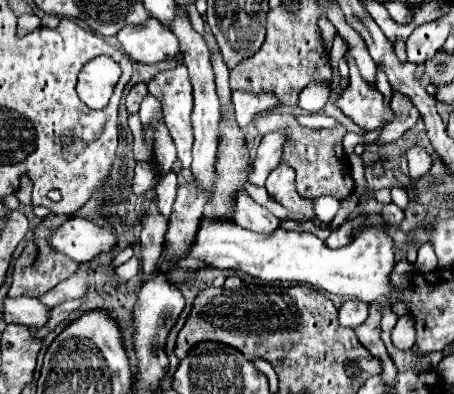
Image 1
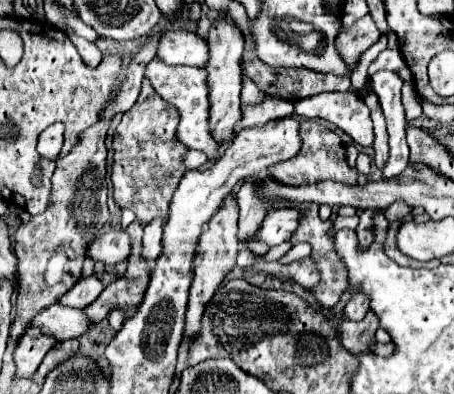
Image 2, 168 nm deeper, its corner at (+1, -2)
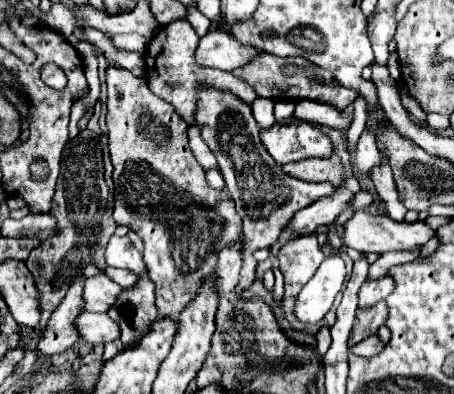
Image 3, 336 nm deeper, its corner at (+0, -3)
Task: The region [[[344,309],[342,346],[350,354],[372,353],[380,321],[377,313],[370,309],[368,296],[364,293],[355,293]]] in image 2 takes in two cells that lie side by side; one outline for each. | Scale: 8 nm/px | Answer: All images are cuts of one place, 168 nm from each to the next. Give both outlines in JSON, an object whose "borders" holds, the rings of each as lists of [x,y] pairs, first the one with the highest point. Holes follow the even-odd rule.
{"borders":[[[[355,293],[344,308],[344,318],[352,321],[362,320],[370,310],[370,301],[364,293]]],[[[373,309],[367,311],[362,320],[345,319],[342,328],[342,346],[350,354],[372,353],[372,345],[376,341],[376,330],[379,327],[379,318]]]]}

